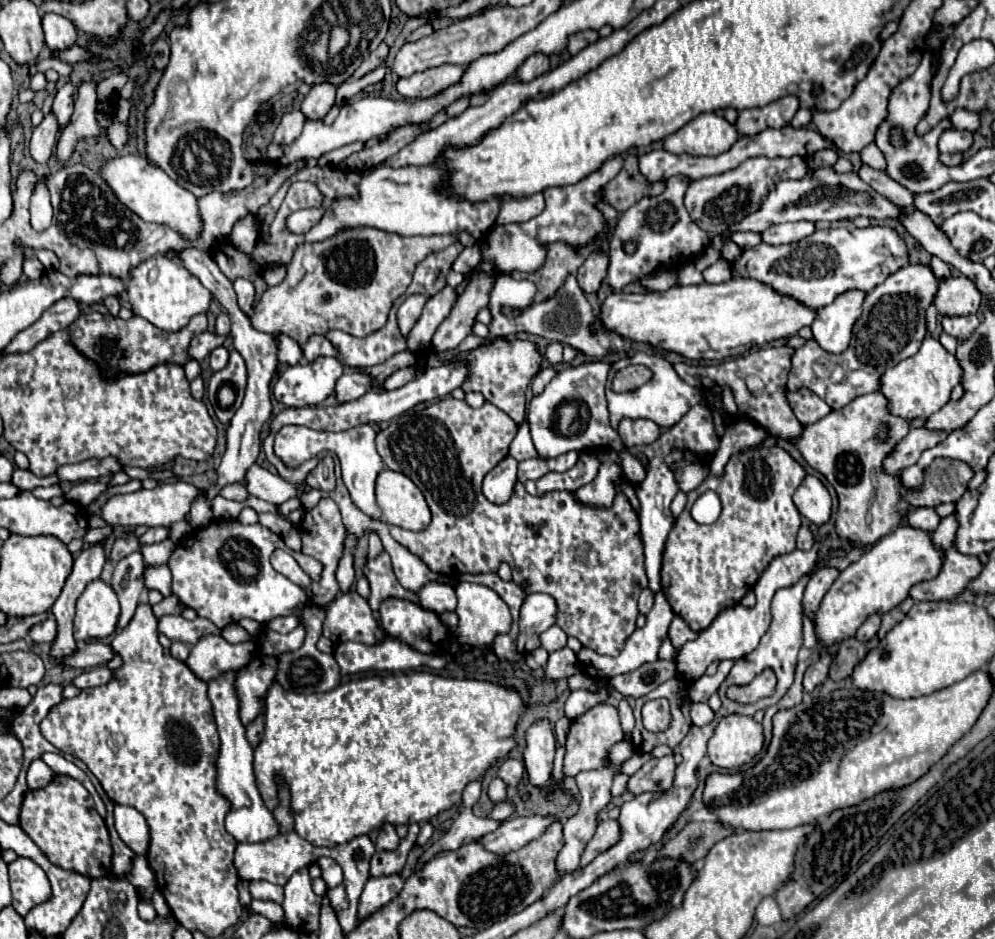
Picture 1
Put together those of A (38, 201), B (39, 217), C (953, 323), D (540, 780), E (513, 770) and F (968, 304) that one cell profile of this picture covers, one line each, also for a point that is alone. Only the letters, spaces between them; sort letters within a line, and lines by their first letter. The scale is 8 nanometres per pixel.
A B
C
D
E
F

